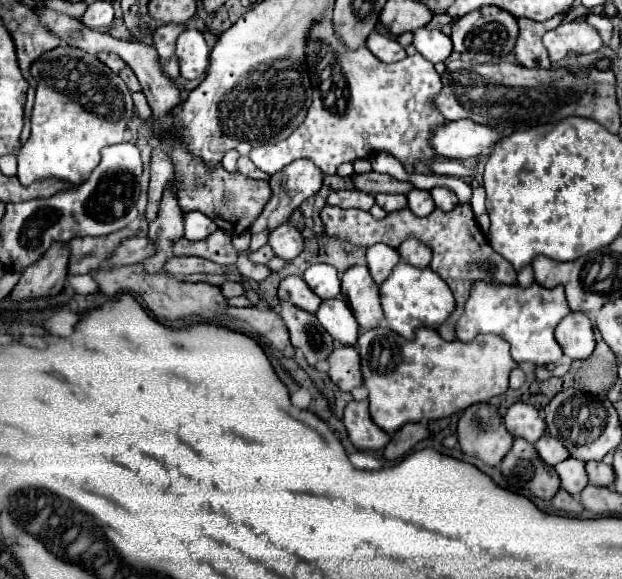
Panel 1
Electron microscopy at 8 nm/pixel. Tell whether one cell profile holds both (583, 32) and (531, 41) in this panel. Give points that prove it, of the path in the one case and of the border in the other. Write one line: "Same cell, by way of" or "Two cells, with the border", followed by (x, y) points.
Two cells, with the border (551, 63), (542, 38), (545, 33), (556, 29), (562, 23)

